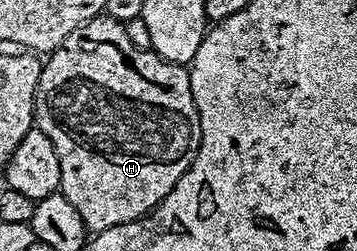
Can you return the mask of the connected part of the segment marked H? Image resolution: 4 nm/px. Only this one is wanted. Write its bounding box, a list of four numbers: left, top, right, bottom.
[35,16,199,235]

